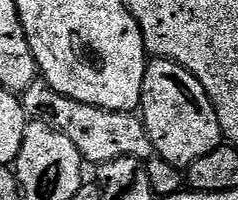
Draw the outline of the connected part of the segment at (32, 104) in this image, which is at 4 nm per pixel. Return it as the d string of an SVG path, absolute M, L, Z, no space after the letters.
M41 76L29 84L21 95L23 110L32 122L44 122L57 132L69 136L73 144L77 144L77 152L84 163L102 164L118 158L137 158L147 160L152 157L149 132L145 128L142 117L138 113L126 110L106 110L93 104L78 102L58 94Z

